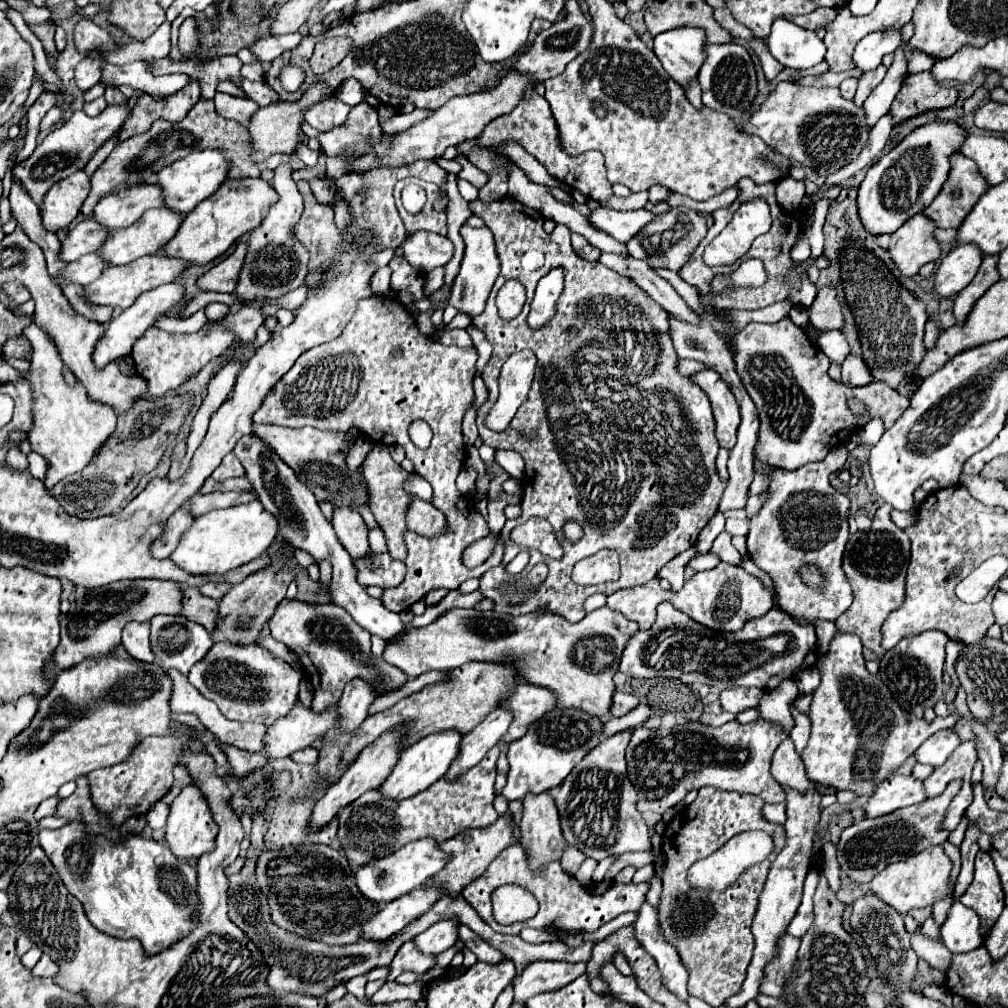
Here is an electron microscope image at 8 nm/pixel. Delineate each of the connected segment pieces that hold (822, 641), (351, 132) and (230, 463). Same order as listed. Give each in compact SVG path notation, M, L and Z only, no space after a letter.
M794 617L796 623L800 625L808 625L812 624L815 627L816 636L818 639L817 642L817 651L821 655L826 655L829 651L829 645L831 639L834 637L834 633L836 632L836 626L834 622L831 621L823 621L823 620L814 620L809 621L802 618Z
M362 101L352 107L344 125L334 127L328 133L318 133L312 127L304 127L304 133L308 133L308 137L318 137L326 155L336 153L342 151L342 147L350 147L350 143L358 143L358 139L378 139L378 111Z
M228 453L222 463L214 469L211 477L214 477L216 481L224 481L224 479L230 479L230 477L242 477L244 473L236 473L236 457L232 453Z

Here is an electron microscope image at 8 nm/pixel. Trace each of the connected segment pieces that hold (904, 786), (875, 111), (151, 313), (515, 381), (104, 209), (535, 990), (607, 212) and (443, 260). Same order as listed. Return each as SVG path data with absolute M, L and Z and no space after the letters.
M892 775L882 785L878 785L878 789L866 801L864 815L868 819L882 817L924 799L926 795L922 791L922 781L914 779L912 775Z
M896 51L894 53L894 63L890 65L886 77L882 79L882 83L868 95L868 99L864 101L864 111L866 111L866 127L872 129L878 119L882 115L888 113L896 93L898 93L898 87L902 83L902 79L906 77L906 59L904 59L904 53Z
M168 283L168 285L162 285L162 287L156 287L154 291L146 291L142 293L128 309L124 309L122 313L114 315L106 333L98 339L98 343L94 345L94 351L92 351L92 359L94 359L94 365L96 369L104 369L108 363L112 361L118 361L120 357L124 355L130 355L132 351L132 345L144 335L146 329L150 329L156 321L158 315L172 315L178 307L182 307L186 303L184 299L184 287L180 283Z
M518 351L508 357L500 373L500 397L492 405L484 425L492 431L508 429L518 407L526 401L534 379L536 357L532 351Z
M130 187L102 197L96 203L90 219L106 229L122 229L130 227L140 219L140 215L144 215L144 211L152 207L162 207L162 193L158 191L158 187Z
M534 961L514 979L514 1001L526 1001L532 995L558 991L586 973L586 963Z
M598 207L586 215L592 227L598 231L608 233L620 243L628 243L632 235L636 235L650 219L654 219L654 213L648 209L636 209L636 211L614 211L614 209L604 209Z
M428 231L412 233L404 243L402 251L406 261L420 273L428 273L434 267L446 265L454 255L454 245L448 237Z

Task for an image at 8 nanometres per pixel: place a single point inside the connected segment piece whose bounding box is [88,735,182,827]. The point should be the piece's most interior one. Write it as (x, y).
(130, 788)

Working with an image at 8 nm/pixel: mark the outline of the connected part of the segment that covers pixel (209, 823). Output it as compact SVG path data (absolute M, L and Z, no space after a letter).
M188 785L182 789L182 793L172 801L170 815L164 827L164 839L170 847L170 851L178 859L200 859L202 855L210 853L215 848L215 839L218 827L214 827L214 819L210 815L210 807L206 807L206 799L198 795L198 787Z

